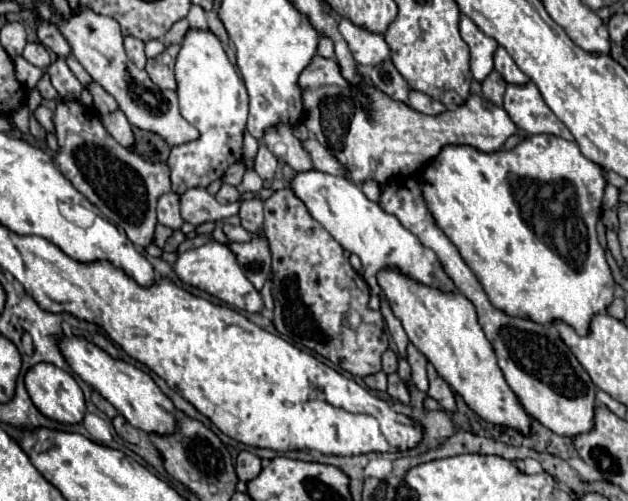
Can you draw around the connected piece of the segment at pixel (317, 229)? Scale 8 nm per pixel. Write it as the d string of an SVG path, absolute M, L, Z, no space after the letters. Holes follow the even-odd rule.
M285 187L281 191L275 191L265 201L265 223L263 223L263 235L269 243L271 255L273 255L273 325L279 331L283 339L287 339L293 345L301 345L311 349L311 353L317 353L325 359L329 359L333 365L341 367L343 371L349 371L355 377L367 377L381 371L381 355L387 351L389 337L385 333L385 325L379 311L373 311L367 307L369 303L369 287L363 281L363 277L351 267L349 259L345 257L343 247L317 223L305 203L297 199L293 189ZM355 309L361 315L361 323L353 329L345 323L345 313Z

